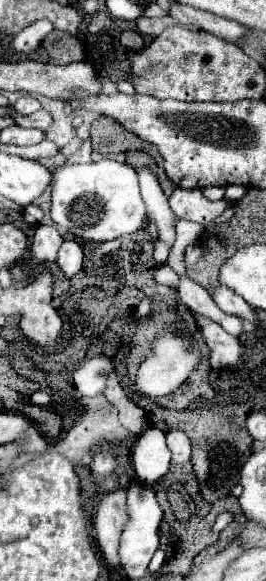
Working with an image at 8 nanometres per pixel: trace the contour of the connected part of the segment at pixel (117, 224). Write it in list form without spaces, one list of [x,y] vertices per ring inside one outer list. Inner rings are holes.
[[[101,159],[87,165],[63,165],[51,169],[53,223],[65,227],[81,241],[109,241],[143,229],[143,201],[139,195],[137,173],[127,163]]]

